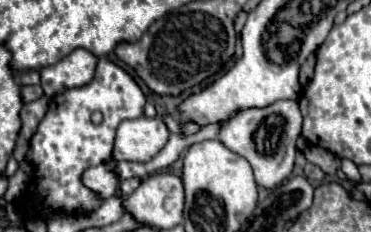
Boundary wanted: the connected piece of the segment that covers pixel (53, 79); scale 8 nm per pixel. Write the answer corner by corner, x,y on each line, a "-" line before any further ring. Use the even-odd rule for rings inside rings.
74,49
56,65
40,69
42,89
48,97
54,97
70,87
82,87
90,83
96,69
96,57
86,49

